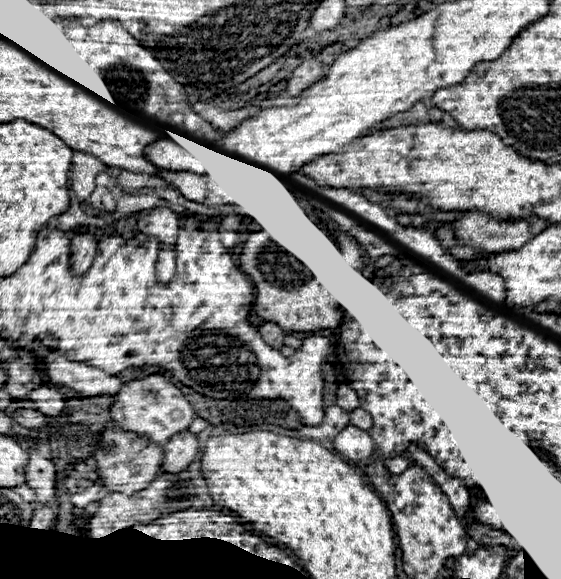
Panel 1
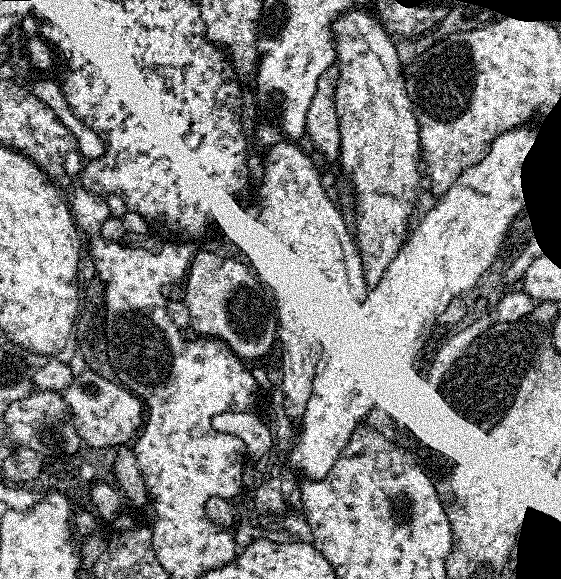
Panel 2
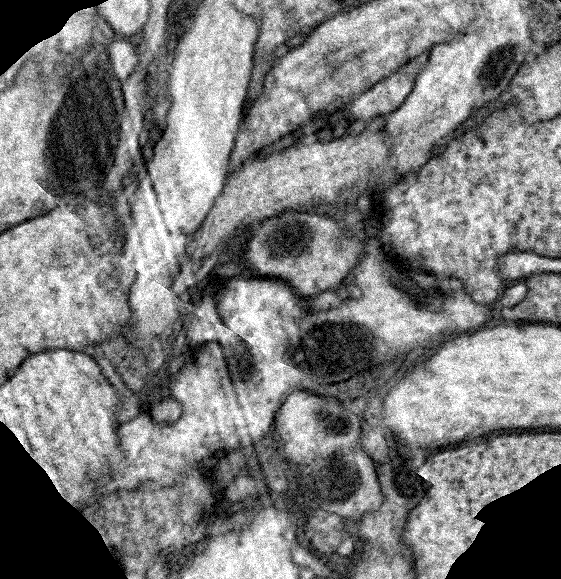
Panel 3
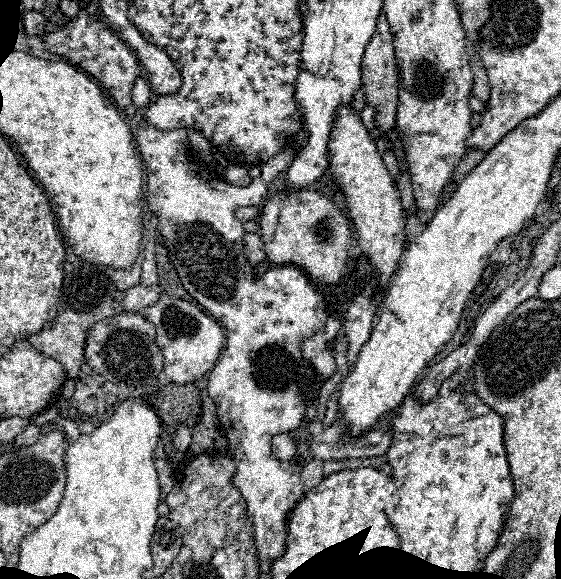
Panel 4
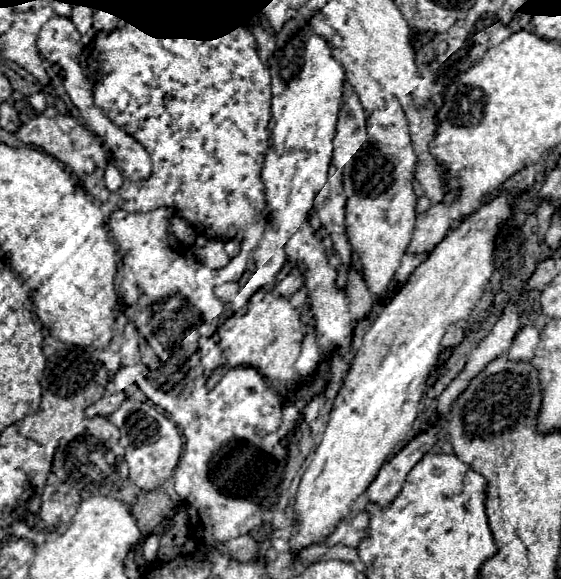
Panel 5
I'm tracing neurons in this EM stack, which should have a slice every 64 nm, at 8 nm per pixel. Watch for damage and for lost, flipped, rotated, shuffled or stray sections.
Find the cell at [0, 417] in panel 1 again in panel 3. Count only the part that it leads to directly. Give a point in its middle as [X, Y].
[173, 562]

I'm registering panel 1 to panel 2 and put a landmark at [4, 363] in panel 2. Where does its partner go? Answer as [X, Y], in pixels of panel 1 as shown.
[190, 496]

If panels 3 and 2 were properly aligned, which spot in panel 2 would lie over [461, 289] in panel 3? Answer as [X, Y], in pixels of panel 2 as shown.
[110, 201]

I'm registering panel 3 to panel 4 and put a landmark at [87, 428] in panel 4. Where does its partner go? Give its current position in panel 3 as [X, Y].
[302, 557]

